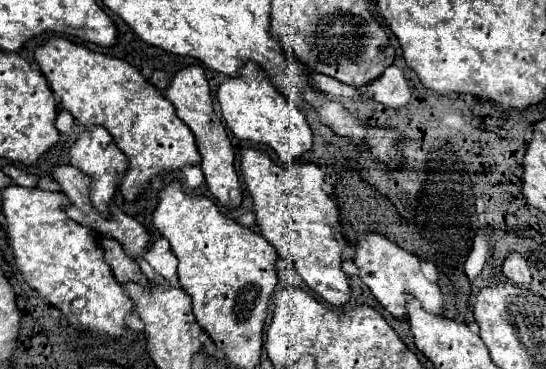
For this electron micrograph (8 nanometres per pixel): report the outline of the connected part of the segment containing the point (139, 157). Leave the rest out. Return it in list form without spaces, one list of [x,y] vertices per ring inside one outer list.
[[[51,36],[39,46],[35,60],[61,106],[87,128],[95,124],[103,126],[113,136],[117,148],[127,156],[129,164],[119,186],[127,202],[135,202],[155,176],[201,162],[193,134],[187,124],[177,118],[175,106],[163,98],[155,86],[147,84],[137,68],[127,66],[125,60],[95,54],[63,36]]]

